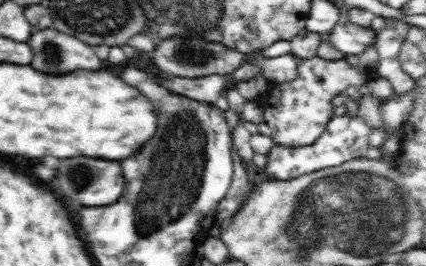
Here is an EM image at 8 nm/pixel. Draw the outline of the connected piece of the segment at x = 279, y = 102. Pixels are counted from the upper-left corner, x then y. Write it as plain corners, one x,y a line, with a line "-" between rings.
321,57
312,59
298,58
298,75
296,79
286,82
273,82
258,98
258,105
263,109
264,123
272,130
274,144
283,146
312,145
321,133
324,133
328,119
334,113
331,101
351,85
364,86
369,77
360,69
360,65
351,65
344,58
327,60

